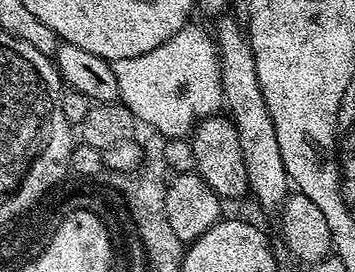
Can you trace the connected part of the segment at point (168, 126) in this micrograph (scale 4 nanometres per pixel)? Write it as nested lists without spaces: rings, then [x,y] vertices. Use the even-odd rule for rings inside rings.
[[[185,27],[157,50],[137,58],[121,58],[114,61],[113,67],[117,74],[119,100],[135,115],[136,121],[143,123],[144,120],[149,127],[156,128],[163,138],[186,137],[200,120],[216,115],[224,107],[219,49],[212,33],[210,36],[203,28]]]

